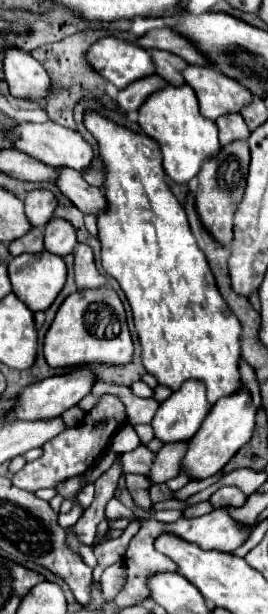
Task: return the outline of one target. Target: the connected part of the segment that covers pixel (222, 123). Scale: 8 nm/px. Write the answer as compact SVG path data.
M230 112L228 116L220 116L216 120L216 126L220 130L220 144L230 144L234 140L246 140L250 136L248 126L244 124L242 116L238 112Z

